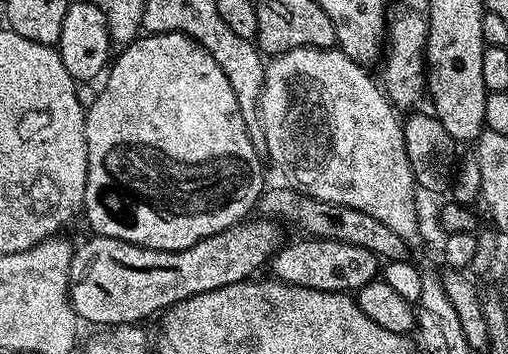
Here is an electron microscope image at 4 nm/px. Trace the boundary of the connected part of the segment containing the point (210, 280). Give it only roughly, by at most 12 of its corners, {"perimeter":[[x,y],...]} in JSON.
{"perimeter":[[253,216],[190,250],[89,236],[73,251],[82,323],[144,323],[250,281],[281,249]]}

